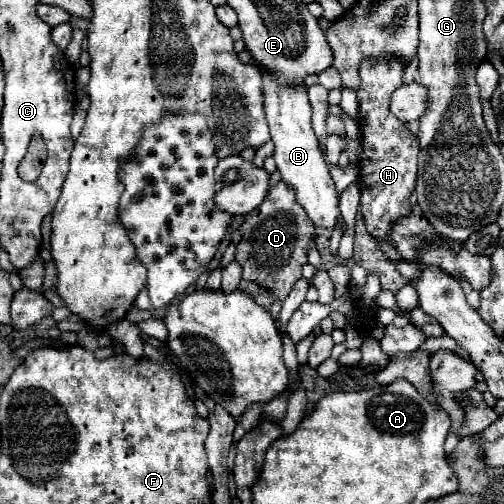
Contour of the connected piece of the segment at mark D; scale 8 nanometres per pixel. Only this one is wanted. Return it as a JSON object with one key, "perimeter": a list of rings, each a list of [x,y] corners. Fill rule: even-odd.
{"perimeter":[[[285,182],[275,184],[269,190],[269,200],[243,218],[245,220],[239,226],[241,242],[235,250],[235,260],[243,268],[243,280],[267,288],[277,300],[285,300],[295,282],[303,278],[301,270],[307,264],[307,252],[317,238],[313,222],[295,200],[295,190]]]}

